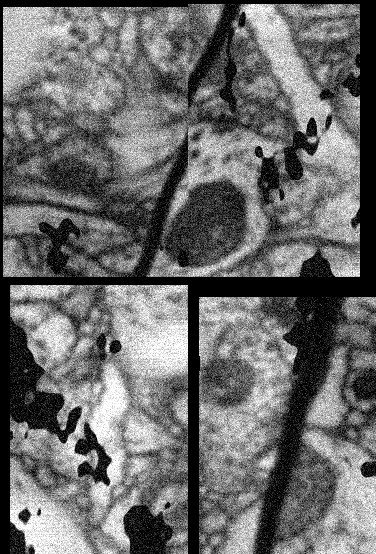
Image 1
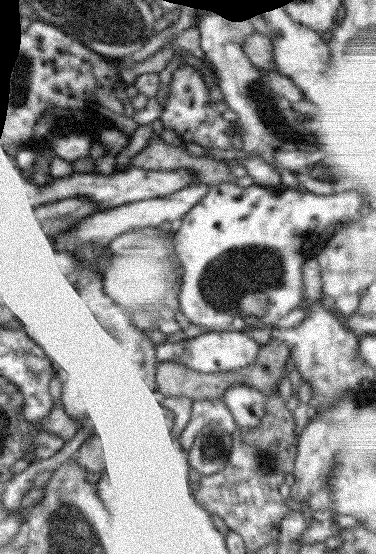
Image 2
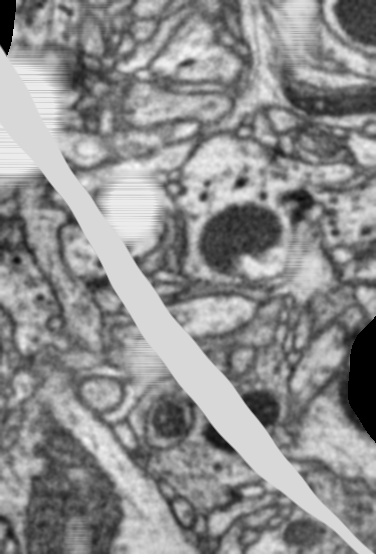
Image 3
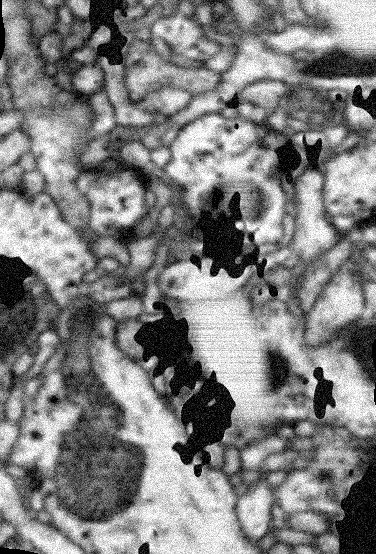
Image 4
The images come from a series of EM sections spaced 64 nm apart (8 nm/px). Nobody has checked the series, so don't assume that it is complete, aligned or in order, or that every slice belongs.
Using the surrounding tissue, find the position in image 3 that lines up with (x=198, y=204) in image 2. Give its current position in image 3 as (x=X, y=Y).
(x=196, y=153)

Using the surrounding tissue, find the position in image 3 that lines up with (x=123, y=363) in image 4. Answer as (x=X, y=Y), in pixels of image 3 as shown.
(x=91, y=412)

